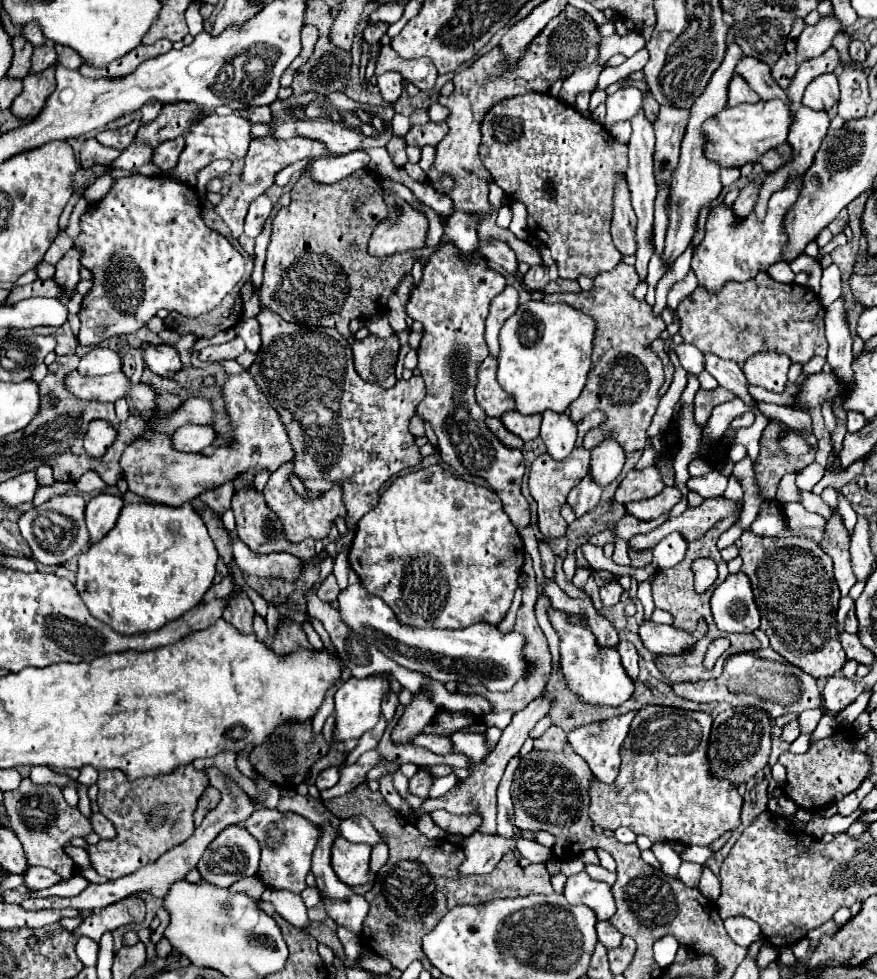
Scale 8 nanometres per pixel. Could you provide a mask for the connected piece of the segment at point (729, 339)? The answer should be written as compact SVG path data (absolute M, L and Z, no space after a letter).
M758 272L756 278L748 282L730 282L724 286L724 290L710 294L704 288L696 288L690 296L686 296L678 304L678 316L682 320L680 336L684 344L696 346L700 352L712 352L724 360L734 360L736 364L744 364L750 356L758 352L782 352L788 354L792 362L808 362L814 354L826 356L828 342L824 336L824 306L818 300L818 296L798 284L784 284L772 280L766 272Z

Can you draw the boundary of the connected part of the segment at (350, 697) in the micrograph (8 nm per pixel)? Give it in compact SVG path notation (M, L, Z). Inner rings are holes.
M388 674L382 676L368 676L364 680L350 678L344 682L334 700L336 700L336 730L334 730L334 740L352 740L360 738L364 732L374 728L382 716L382 698L390 694L390 680Z

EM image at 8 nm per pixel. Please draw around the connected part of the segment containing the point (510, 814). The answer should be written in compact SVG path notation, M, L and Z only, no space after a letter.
M518 754L508 762L506 772L502 776L502 782L500 782L500 788L498 788L498 834L500 836L514 836L514 830L516 830L510 786L514 780L514 772L520 766L520 760L522 760L522 756Z

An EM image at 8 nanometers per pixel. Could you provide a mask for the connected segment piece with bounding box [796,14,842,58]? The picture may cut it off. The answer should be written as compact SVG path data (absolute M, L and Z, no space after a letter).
M836 14L822 16L822 18L824 20L820 20L816 26L806 26L796 42L798 52L802 52L806 58L822 56L832 46L832 40L842 32L842 22L838 20Z

